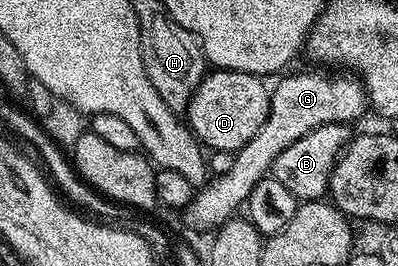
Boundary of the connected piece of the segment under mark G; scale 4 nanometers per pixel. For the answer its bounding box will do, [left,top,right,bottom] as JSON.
[187,71,367,230]

